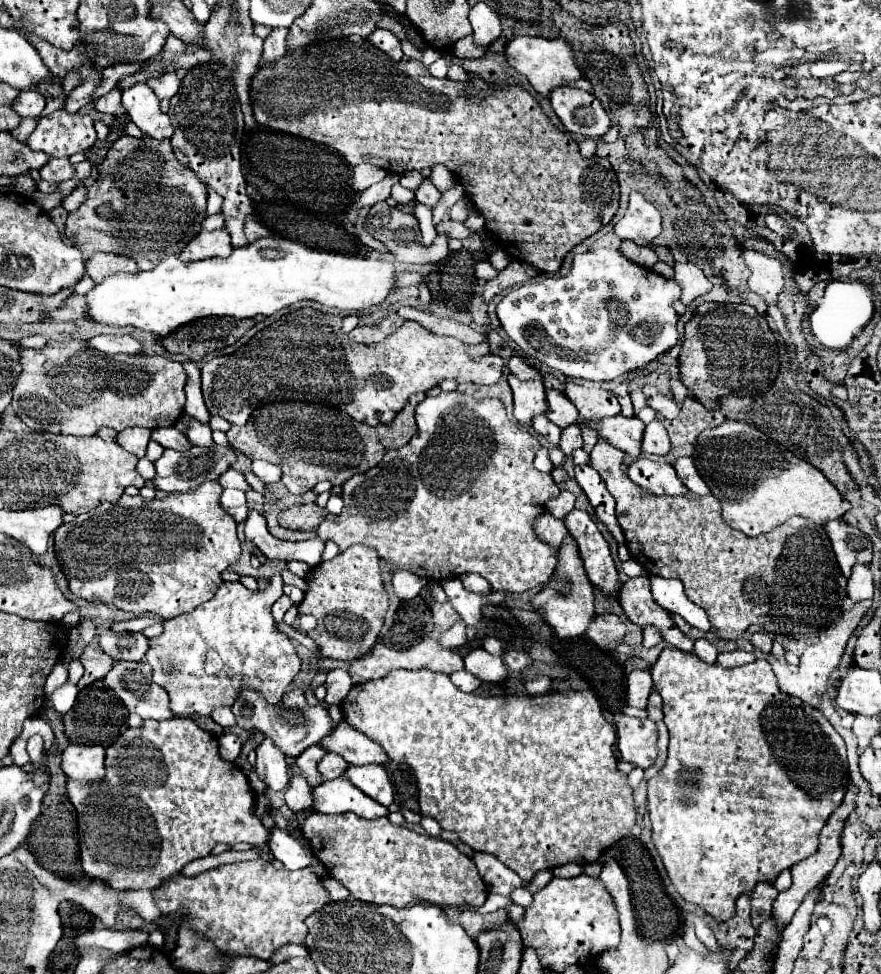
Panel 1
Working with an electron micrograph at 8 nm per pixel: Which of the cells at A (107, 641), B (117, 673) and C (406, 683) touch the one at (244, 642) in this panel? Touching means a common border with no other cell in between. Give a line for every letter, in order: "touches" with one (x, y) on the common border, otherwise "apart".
A: touches (147, 650)
B: touches (160, 686)
C: apart

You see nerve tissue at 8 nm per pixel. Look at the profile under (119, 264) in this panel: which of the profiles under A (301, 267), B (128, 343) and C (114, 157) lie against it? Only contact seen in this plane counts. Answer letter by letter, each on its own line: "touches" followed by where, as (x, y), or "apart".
A: touches (117, 272)
B: apart
C: touches (108, 251)

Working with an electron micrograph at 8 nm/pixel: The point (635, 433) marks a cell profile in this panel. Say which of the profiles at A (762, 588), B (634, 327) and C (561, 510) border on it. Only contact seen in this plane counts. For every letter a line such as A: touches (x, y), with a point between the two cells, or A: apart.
A: touches (612, 445)
B: apart
C: apart

